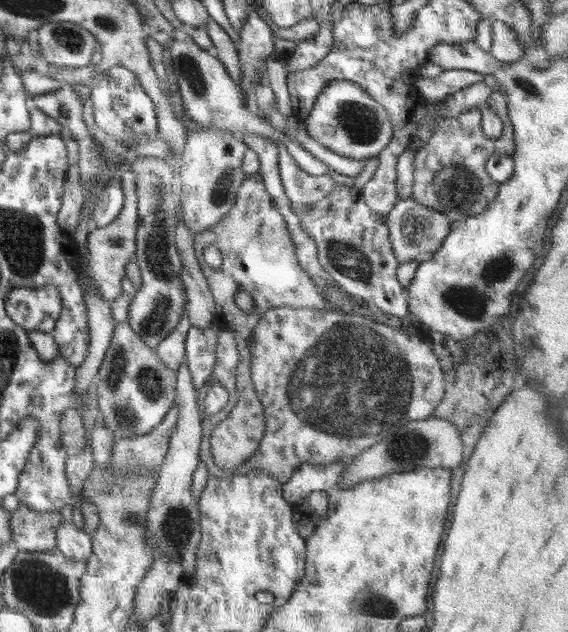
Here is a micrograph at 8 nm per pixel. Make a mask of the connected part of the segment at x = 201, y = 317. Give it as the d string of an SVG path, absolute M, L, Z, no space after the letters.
M179 217L175 218L175 227L176 239L174 243L183 265L180 276L187 294L184 312L192 326L204 329L213 326L212 318L216 308L194 251L195 234L192 234L183 225L183 221Z

